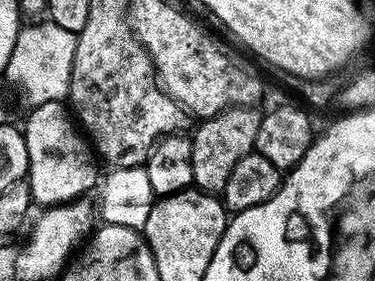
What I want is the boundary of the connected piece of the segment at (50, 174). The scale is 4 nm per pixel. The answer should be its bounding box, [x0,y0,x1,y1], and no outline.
[22,102,98,209]

